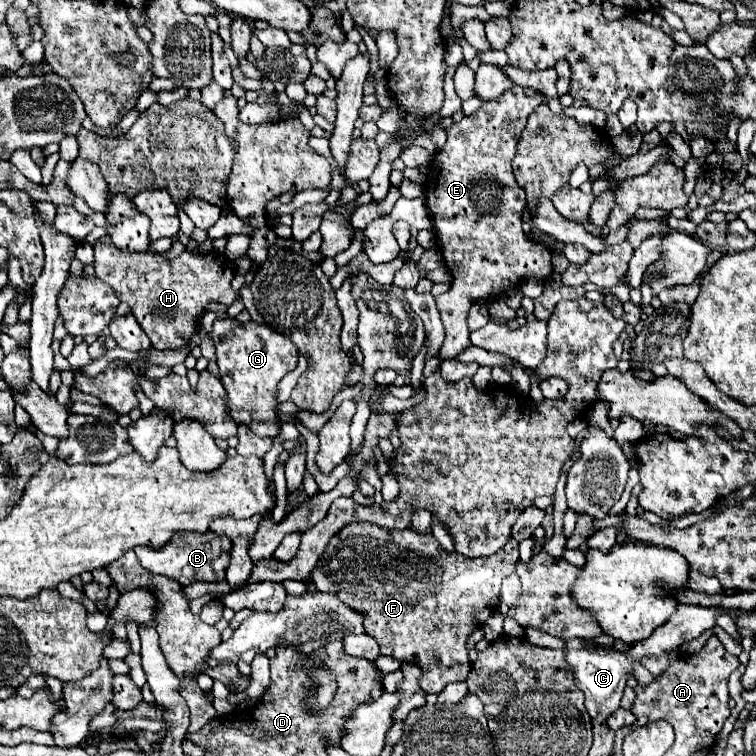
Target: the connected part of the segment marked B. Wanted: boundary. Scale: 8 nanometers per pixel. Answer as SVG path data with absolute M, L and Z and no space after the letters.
M180 532L170 540L170 544L162 548L134 548L140 564L152 572L162 574L172 580L178 580L180 584L192 584L192 582L218 582L224 580L226 566L230 562L230 540L226 536L216 536L212 532Z

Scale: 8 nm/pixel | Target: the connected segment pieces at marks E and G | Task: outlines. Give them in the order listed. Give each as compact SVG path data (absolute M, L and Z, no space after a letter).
M512 86L512 88L506 90L498 100L484 102L474 114L464 116L460 122L454 122L454 124L446 130L448 140L446 140L444 148L442 148L438 154L434 154L434 160L432 160L428 178L426 178L426 202L428 202L428 208L430 208L430 212L432 212L432 222L436 224L434 230L436 230L436 238L438 238L440 252L442 252L442 256L444 256L446 268L452 272L453 277L450 290L435 297L438 312L440 312L442 322L444 322L444 328L446 328L446 338L444 338L444 344L442 344L442 348L440 348L440 352L438 352L438 356L444 358L444 360L446 360L446 358L456 358L464 348L470 346L470 330L468 326L466 326L466 318L468 318L472 300L498 298L498 296L502 296L504 292L508 292L510 288L516 288L516 286L518 286L522 280L526 280L526 278L548 278L548 276L552 274L552 252L550 252L550 248L546 248L546 246L540 244L540 242L530 242L530 240L526 238L524 230L522 230L522 210L526 208L526 194L524 194L524 190L516 184L514 174L512 174L512 166L510 166L510 164L512 164L512 158L514 158L514 154L516 154L516 144L518 144L520 134L522 134L522 130L524 130L524 126L526 126L526 120L528 120L528 116L534 112L534 108L538 108L538 106L542 104L542 100L544 100L544 98L542 98L536 90L532 90L532 88Z
M222 318L214 322L210 338L216 346L220 380L228 392L228 408L238 424L248 426L258 436L276 438L278 426L278 382L298 364L298 348L288 336L270 330L258 322L240 324L238 320Z

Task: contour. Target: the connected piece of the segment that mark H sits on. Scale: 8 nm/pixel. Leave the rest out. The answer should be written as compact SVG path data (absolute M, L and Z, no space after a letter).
M108 236L94 242L94 272L96 276L114 288L118 298L130 304L138 324L148 334L152 348L156 350L182 350L188 348L190 338L198 332L200 314L210 304L230 306L238 292L232 290L232 264L226 254L216 250L208 254L182 252L174 260L166 260L158 252L126 254L114 248Z

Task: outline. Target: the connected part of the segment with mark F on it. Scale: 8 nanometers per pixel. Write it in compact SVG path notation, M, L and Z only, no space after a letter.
M370 522L346 524L322 552L316 568L312 570L312 582L322 592L334 592L340 600L364 614L364 630L380 644L382 656L392 656L400 662L412 662L422 670L420 688L426 694L442 692L446 684L466 680L472 664L468 660L466 636L480 628L500 602L502 580L516 570L518 540L510 538L508 544L488 558L466 558L458 552L432 554L422 546L422 538L412 528L388 530Z

